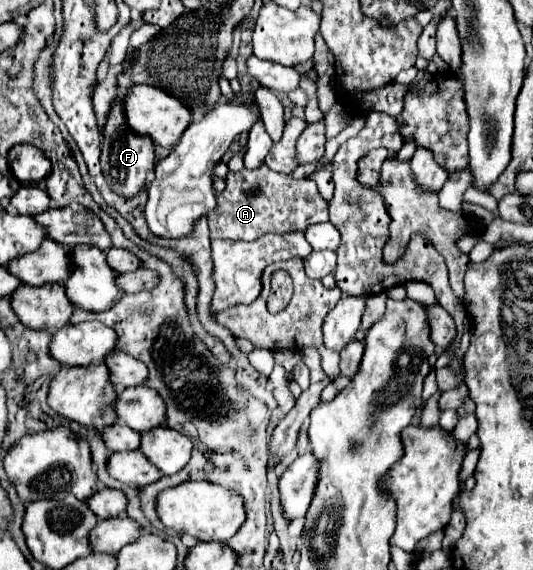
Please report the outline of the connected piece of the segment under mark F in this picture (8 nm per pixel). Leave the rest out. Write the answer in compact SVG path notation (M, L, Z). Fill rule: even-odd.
M117 96L111 112L107 116L103 128L103 146L101 146L101 166L107 178L107 184L119 196L135 196L147 184L147 172L153 168L155 158L155 144L147 134L135 134L127 126L127 118L123 112L123 96Z

